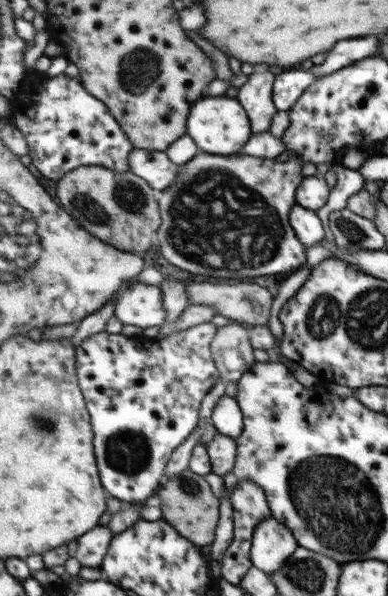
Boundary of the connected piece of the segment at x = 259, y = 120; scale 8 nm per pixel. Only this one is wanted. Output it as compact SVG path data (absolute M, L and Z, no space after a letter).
M253 71L247 76L246 82L236 88L234 98L248 112L254 134L269 132L272 127L272 115L277 109L272 102L271 83L273 75L269 71Z

